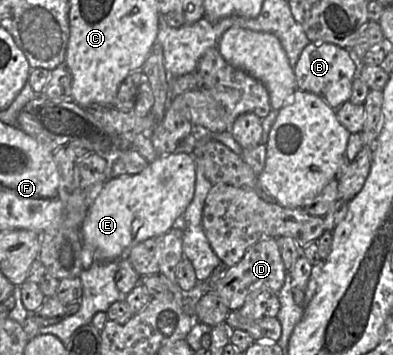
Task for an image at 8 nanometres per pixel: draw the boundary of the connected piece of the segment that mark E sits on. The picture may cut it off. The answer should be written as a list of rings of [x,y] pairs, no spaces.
[[[191,154],[158,156],[138,174],[108,178],[90,202],[81,227],[84,245],[91,249],[93,262],[127,258],[128,250],[148,238],[168,232],[194,197],[196,164]]]

